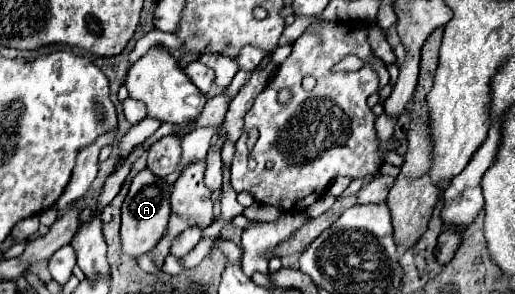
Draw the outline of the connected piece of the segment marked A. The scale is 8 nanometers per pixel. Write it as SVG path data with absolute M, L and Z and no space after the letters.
M143 169L133 179L131 189L123 203L123 217L121 217L121 243L127 255L139 257L143 253L149 253L161 241L161 237L167 231L167 221L171 215L169 193L171 193L171 185L165 179L153 177L149 169Z

